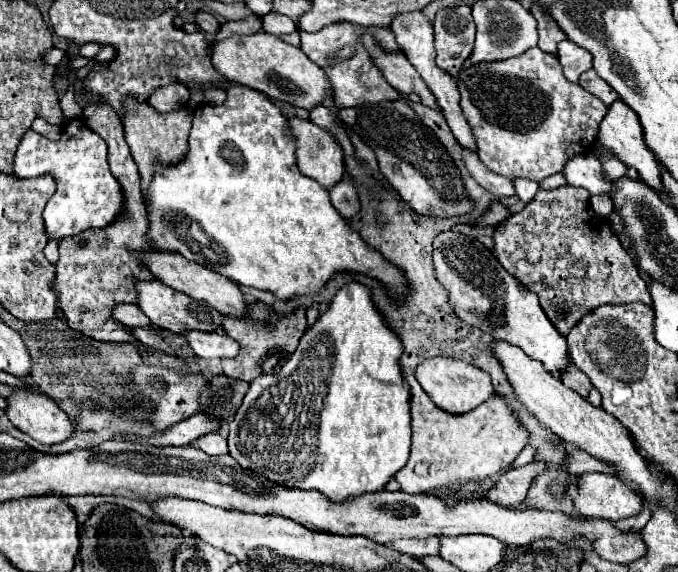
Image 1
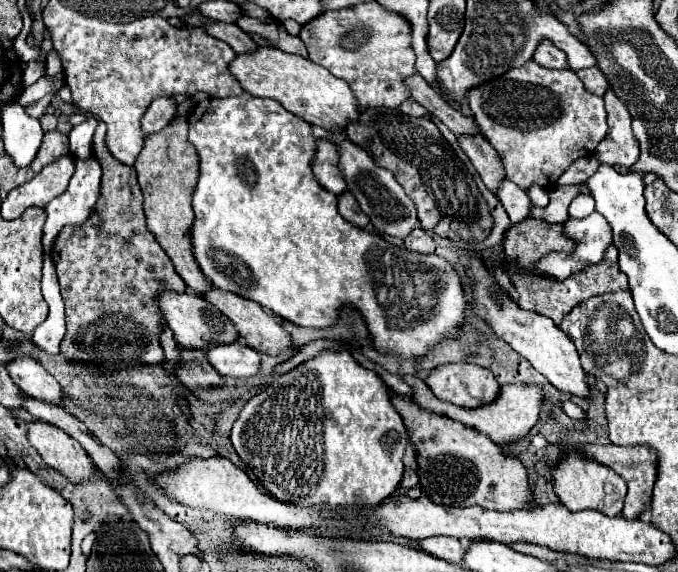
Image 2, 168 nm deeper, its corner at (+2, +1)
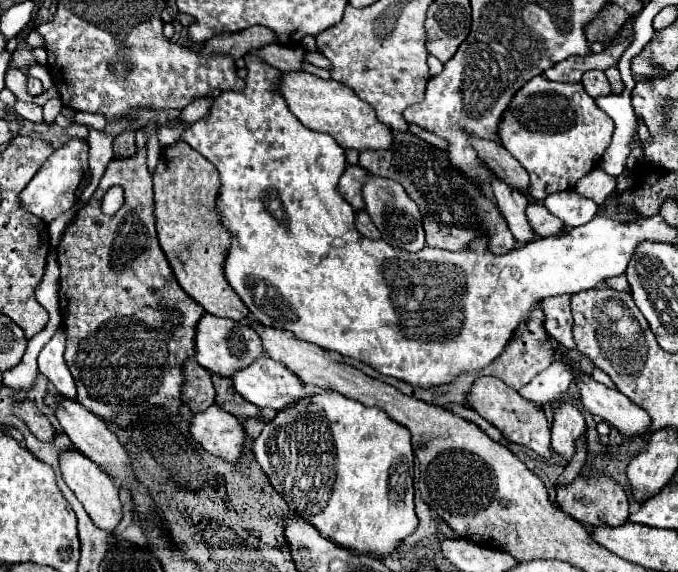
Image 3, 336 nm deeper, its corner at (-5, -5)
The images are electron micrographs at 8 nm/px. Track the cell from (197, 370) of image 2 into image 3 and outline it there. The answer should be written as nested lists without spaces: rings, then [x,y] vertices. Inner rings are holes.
[[[211,373],[211,379],[213,379],[213,387],[217,391],[215,403],[221,409],[225,409],[227,413],[231,413],[235,417],[241,417],[241,419],[245,419],[245,417],[257,417],[259,415],[259,409],[253,403],[245,401],[241,395],[237,395],[233,391],[233,383],[231,383],[229,377],[221,377],[217,373]]]

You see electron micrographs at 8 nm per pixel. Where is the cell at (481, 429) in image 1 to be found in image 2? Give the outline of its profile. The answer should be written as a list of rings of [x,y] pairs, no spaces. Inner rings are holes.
[[[402,377],[408,385],[414,387],[414,401],[424,407],[430,409],[434,413],[442,413],[454,421],[460,421],[484,435],[488,435],[494,443],[498,445],[510,445],[516,439],[522,439],[528,435],[528,431],[536,425],[540,411],[542,411],[542,403],[544,403],[544,393],[542,393],[542,385],[518,385],[518,383],[510,383],[510,385],[502,385],[500,395],[494,403],[490,405],[482,405],[476,409],[464,409],[464,407],[456,407],[452,403],[444,403],[440,399],[434,397],[434,393],[428,389],[428,385],[424,381],[420,381],[418,377]]]

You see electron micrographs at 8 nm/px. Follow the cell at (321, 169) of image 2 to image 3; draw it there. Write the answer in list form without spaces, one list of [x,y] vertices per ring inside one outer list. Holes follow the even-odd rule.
[[[347,165],[345,173],[341,175],[339,179],[339,185],[337,185],[337,191],[341,193],[341,197],[355,209],[363,209],[365,203],[363,203],[363,197],[361,197],[361,183],[363,183],[363,177],[367,175],[367,171],[359,165]]]

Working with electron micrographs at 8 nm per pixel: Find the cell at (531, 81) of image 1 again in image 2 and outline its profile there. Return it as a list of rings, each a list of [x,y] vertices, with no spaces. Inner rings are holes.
[[[526,61],[520,69],[510,69],[506,75],[472,89],[468,95],[468,105],[484,137],[498,151],[506,169],[506,179],[514,181],[524,191],[532,185],[554,189],[558,177],[576,159],[594,155],[596,145],[602,141],[602,137],[606,137],[608,131],[602,97],[588,93],[572,69],[542,69],[536,61]]]

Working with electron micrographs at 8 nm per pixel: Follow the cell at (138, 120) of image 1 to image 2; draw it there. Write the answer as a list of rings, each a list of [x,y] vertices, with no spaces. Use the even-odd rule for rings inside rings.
[[[176,117],[160,133],[144,141],[144,149],[140,151],[134,167],[138,171],[138,183],[144,193],[144,213],[150,233],[166,251],[166,255],[174,263],[176,273],[186,281],[186,285],[194,289],[198,295],[204,295],[214,285],[206,279],[192,253],[192,241],[190,241],[190,229],[194,223],[192,193],[198,181],[198,153],[194,145],[190,145],[186,135],[188,135],[186,119]]]

